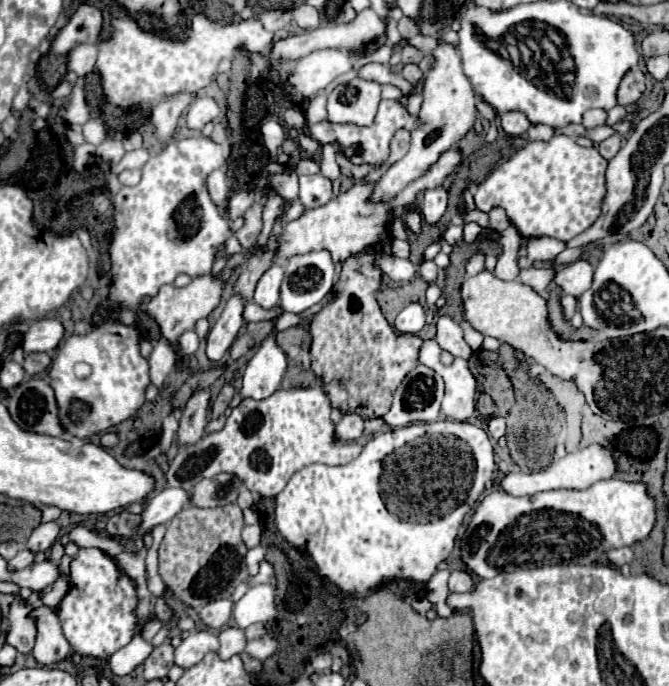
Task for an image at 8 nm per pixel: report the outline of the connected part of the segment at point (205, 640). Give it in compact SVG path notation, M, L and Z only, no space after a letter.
M197 631L183 637L181 645L175 649L175 665L189 669L197 665L209 651L219 651L219 639L209 631Z

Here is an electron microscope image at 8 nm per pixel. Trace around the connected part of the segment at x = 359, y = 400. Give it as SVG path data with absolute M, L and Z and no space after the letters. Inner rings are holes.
M361 253L357 257L351 257L343 263L343 271L339 277L339 283L335 289L339 291L337 299L329 303L323 311L319 311L313 321L309 323L311 333L311 367L315 375L319 377L321 387L329 395L333 407L339 407L343 413L363 411L361 415L365 419L369 417L383 417L391 407L391 397L397 385L403 381L403 377L417 365L417 349L421 345L421 339L417 335L405 335L397 333L387 319L383 317L377 301L375 291L381 285L381 271L373 267L373 253ZM351 309L355 309L351 319Z

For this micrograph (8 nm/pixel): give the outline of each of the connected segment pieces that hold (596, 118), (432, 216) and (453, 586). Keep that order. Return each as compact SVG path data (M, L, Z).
M589 109L585 115L583 115L583 127L589 131L597 125L603 125L607 119L607 113L601 111L601 109Z
M439 185L439 187L427 189L423 193L423 203L421 203L419 211L421 211L423 221L437 223L441 219L441 215L445 213L445 207L447 207L447 191L443 185Z
M459 569L459 571L451 571L449 577L449 591L455 593L467 593L473 589L473 575L467 569Z

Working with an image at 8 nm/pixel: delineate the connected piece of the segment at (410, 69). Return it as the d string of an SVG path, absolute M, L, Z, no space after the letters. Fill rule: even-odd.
M409 63L409 65L405 65L405 67L403 67L403 77L405 77L405 79L411 83L411 85L417 85L417 83L421 81L423 73L421 73L421 69L419 69L417 65Z

